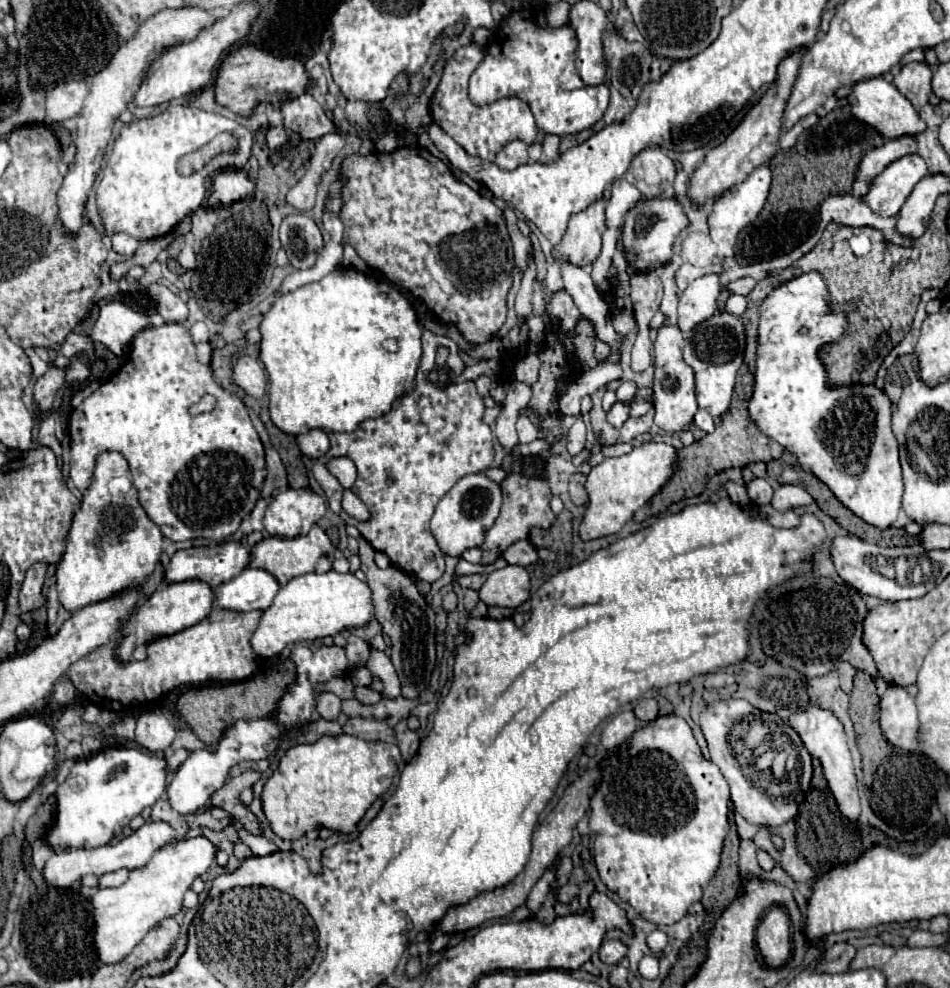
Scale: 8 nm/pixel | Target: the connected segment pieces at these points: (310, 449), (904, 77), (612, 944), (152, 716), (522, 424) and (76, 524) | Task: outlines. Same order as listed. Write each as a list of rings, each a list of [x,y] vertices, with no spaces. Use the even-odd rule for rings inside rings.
[[[311,429],[297,437],[297,445],[303,455],[307,455],[311,459],[319,459],[329,451],[329,437],[321,429]]]
[[[925,61],[909,63],[895,75],[893,85],[913,103],[915,109],[919,109],[927,103],[931,93],[931,69]]]
[[[605,941],[599,949],[599,959],[607,965],[617,965],[627,953],[627,947],[619,941]]]
[[[147,711],[137,717],[135,741],[149,751],[165,751],[175,739],[175,727],[161,711]]]
[[[519,415],[517,421],[517,433],[519,433],[519,443],[531,443],[539,435],[539,427],[531,421],[529,415]]]
[[[105,451],[97,457],[91,485],[83,493],[79,511],[73,515],[65,553],[57,563],[57,595],[65,611],[73,613],[91,603],[101,603],[123,591],[133,591],[147,583],[161,555],[163,535],[147,517],[137,501],[137,491],[113,489],[113,481],[131,481],[127,459],[117,451]]]

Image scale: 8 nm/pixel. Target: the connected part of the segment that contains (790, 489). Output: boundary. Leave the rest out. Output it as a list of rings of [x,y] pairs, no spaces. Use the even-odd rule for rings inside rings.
[[[781,485],[775,491],[775,497],[771,501],[771,505],[777,511],[787,511],[787,509],[795,509],[795,507],[807,507],[813,503],[813,497],[799,485]]]

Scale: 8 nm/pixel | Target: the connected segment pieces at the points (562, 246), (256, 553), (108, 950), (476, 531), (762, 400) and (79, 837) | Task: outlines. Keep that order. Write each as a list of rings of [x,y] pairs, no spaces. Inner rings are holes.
[[[607,197],[569,219],[567,233],[553,247],[555,261],[567,261],[577,267],[589,267],[601,253],[601,233],[605,229]]]
[[[315,525],[311,527],[311,531],[303,537],[293,537],[293,539],[279,539],[279,537],[267,537],[263,541],[259,541],[253,549],[251,549],[251,561],[249,567],[253,569],[265,569],[267,573],[271,573],[277,583],[283,587],[287,585],[293,577],[305,575],[305,573],[325,573],[331,571],[335,559],[335,547],[331,543],[331,539],[327,537],[327,533]]]
[[[195,837],[187,841],[177,841],[161,847],[153,859],[129,873],[129,879],[119,887],[97,889],[95,893],[95,929],[93,941],[97,955],[103,963],[119,963],[133,947],[143,939],[143,935],[155,927],[165,917],[177,915],[181,907],[183,893],[191,883],[203,875],[215,861],[215,845],[205,837]]]
[[[471,473],[459,479],[447,495],[437,503],[435,515],[431,519],[431,533],[435,535],[439,547],[447,555],[461,555],[465,549],[479,547],[485,533],[493,527],[501,509],[501,487],[491,481],[485,473]]]
[[[811,271],[811,273],[803,273],[801,277],[797,279],[791,279],[787,285],[781,285],[777,287],[763,303],[761,303],[761,321],[759,321],[759,343],[757,343],[757,369],[755,369],[755,389],[753,389],[753,397],[749,401],[749,413],[751,413],[751,419],[755,419],[757,427],[771,439],[779,441],[787,451],[795,453],[797,459],[799,459],[799,465],[801,469],[805,471],[811,471],[815,477],[819,477],[833,493],[835,497],[847,507],[851,509],[857,517],[861,517],[865,523],[877,527],[877,529],[887,529],[895,523],[899,511],[901,511],[901,497],[903,497],[903,481],[901,481],[901,465],[899,465],[899,449],[897,449],[897,443],[895,443],[895,435],[891,431],[891,403],[887,399],[887,395],[877,389],[875,385],[855,385],[855,387],[837,387],[837,389],[829,389],[827,387],[827,379],[825,379],[825,371],[823,371],[823,363],[819,363],[819,357],[817,357],[817,351],[821,345],[825,343],[831,343],[835,339],[841,337],[845,325],[847,325],[847,319],[845,319],[845,313],[831,313],[827,301],[825,301],[825,281],[819,273]],[[803,327],[809,329],[809,333],[799,333]]]
[[[101,749],[89,759],[79,759],[69,777],[57,787],[57,817],[47,833],[47,843],[55,853],[75,849],[95,849],[119,837],[129,821],[165,793],[165,757],[147,755],[137,749]]]

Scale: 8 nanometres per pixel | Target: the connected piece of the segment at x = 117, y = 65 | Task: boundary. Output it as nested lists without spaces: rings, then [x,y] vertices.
[[[183,7],[183,9],[163,9],[161,13],[153,15],[147,19],[143,25],[139,25],[135,37],[127,41],[125,45],[119,47],[119,51],[113,55],[109,65],[99,71],[99,75],[93,77],[91,91],[85,99],[83,111],[79,113],[77,121],[77,135],[75,135],[75,145],[77,145],[77,155],[73,163],[69,165],[69,171],[65,175],[63,187],[59,191],[59,217],[65,225],[67,235],[75,235],[81,227],[83,213],[85,213],[85,201],[91,185],[95,183],[97,171],[101,169],[101,161],[105,155],[105,147],[111,139],[113,123],[121,115],[123,109],[127,109],[127,103],[131,97],[137,93],[141,85],[141,73],[147,63],[157,59],[167,47],[175,43],[185,43],[191,41],[207,23],[213,23],[215,17],[201,9],[201,7]]]

